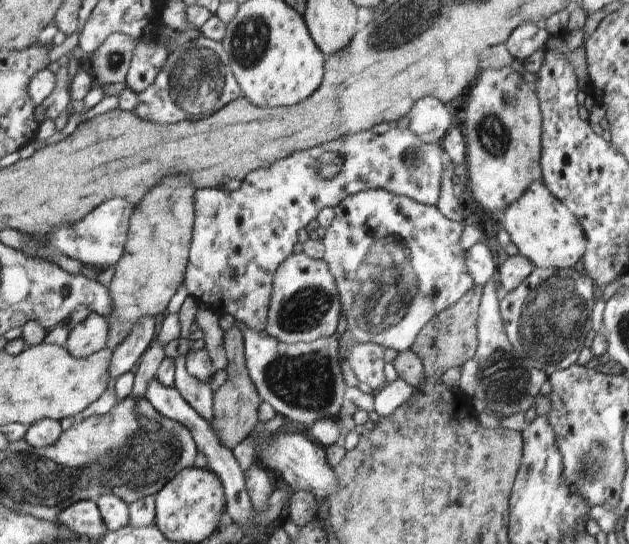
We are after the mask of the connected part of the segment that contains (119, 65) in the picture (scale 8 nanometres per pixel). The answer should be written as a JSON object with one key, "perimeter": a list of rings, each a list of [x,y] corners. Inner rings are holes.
{"perimeter":[[[125,33],[108,34],[106,41],[91,56],[83,58],[101,86],[126,82],[136,41]]]}

